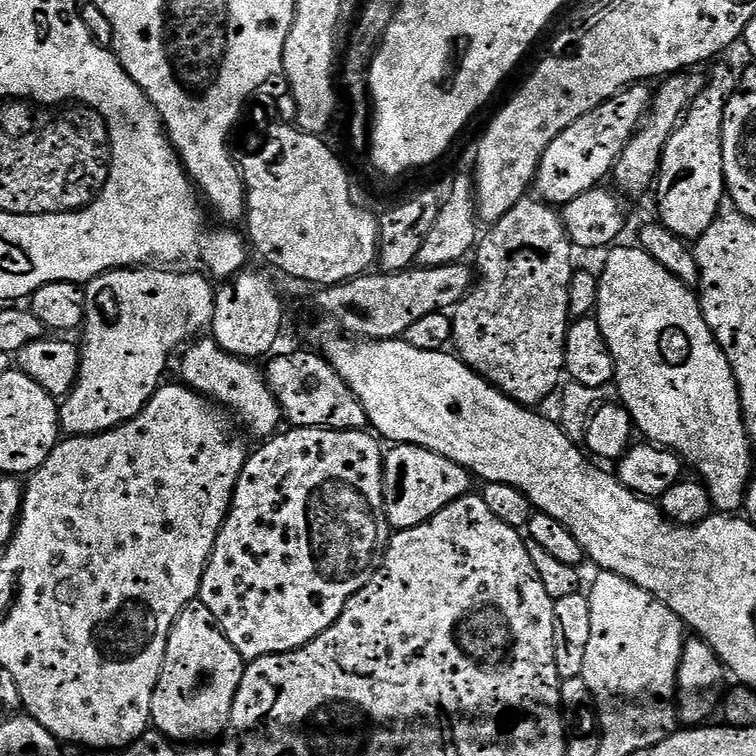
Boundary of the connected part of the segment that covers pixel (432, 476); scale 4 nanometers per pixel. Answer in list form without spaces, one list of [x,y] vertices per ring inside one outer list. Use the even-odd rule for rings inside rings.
[[[398,444],[389,449],[384,458],[384,509],[389,529],[418,526],[450,506],[450,502],[473,491],[472,473],[450,458],[413,444]]]

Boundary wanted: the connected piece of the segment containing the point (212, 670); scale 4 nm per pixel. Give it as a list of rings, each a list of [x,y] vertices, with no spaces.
[[[200,599],[193,600],[180,611],[172,633],[168,635],[166,658],[162,662],[162,674],[158,678],[152,699],[151,727],[173,742],[204,742],[207,741],[204,740],[207,736],[219,737],[228,727],[228,719],[245,667],[246,661],[216,627],[214,614],[206,610]]]

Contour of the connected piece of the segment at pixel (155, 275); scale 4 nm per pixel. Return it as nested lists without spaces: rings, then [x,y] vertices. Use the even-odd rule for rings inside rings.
[[[160,266],[113,268],[87,281],[84,288],[84,344],[80,348],[80,372],[72,391],[59,405],[60,427],[68,436],[93,436],[95,432],[116,428],[133,420],[147,406],[165,379],[164,371],[168,368],[172,351],[200,334],[195,332],[203,328],[205,331],[211,325],[216,301],[214,284],[212,288],[211,283],[213,281],[199,271],[165,270]]]

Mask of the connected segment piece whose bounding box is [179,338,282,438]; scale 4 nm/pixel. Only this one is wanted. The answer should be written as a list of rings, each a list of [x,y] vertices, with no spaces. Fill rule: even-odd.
[[[214,339],[199,340],[189,343],[183,349],[184,361],[180,364],[179,379],[200,395],[207,396],[209,401],[219,404],[239,423],[241,420],[259,438],[275,436],[282,424],[282,413],[274,394],[268,389],[263,371],[259,367],[256,369],[255,363],[231,356]]]

